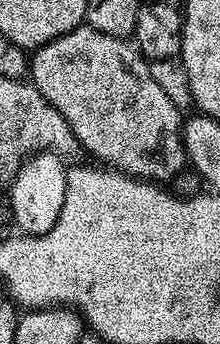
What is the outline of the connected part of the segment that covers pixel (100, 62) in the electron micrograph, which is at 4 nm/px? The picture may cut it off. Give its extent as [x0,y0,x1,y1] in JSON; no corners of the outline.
[29,25,187,181]

